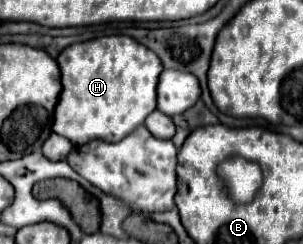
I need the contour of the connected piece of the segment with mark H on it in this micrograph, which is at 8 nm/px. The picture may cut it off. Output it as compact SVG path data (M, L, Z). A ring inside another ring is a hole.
M105 35L75 43L57 57L61 69L61 95L55 107L53 133L67 137L73 145L93 139L121 141L157 107L157 81L163 65L159 57L127 35Z

